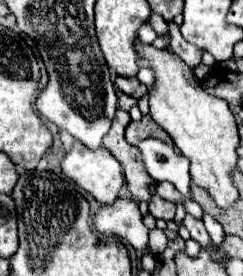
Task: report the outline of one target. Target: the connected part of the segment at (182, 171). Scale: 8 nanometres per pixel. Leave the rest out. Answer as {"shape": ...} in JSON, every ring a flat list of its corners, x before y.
{"shape":[[143,139,139,145,147,173,159,183,169,181,175,189,191,199,189,193,189,159,177,155,173,147,159,139]]}

